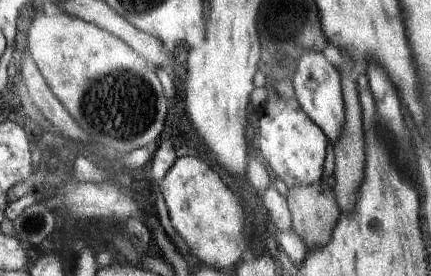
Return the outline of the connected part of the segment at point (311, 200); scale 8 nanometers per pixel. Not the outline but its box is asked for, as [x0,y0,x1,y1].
[285,180,340,250]

